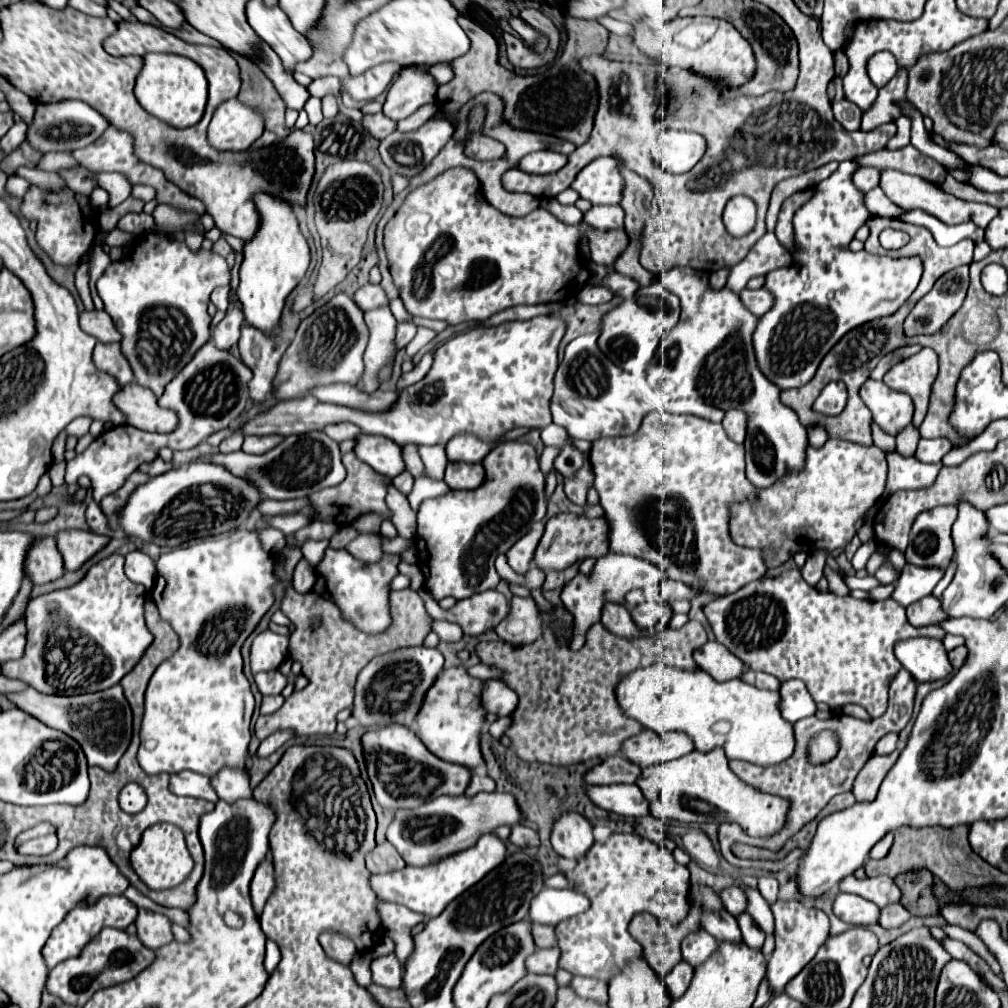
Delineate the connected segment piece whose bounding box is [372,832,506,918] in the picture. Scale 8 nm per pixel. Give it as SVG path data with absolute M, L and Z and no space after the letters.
M488 832L488 834L480 836L480 840L472 848L446 856L446 858L440 858L440 860L434 860L432 864L426 864L422 868L406 866L396 872L376 874L376 876L372 876L372 888L384 902L400 904L414 912L424 914L426 918L434 918L456 896L460 896L464 890L468 890L470 886L480 882L490 870L494 870L504 860L504 856L506 856L506 844L494 832Z

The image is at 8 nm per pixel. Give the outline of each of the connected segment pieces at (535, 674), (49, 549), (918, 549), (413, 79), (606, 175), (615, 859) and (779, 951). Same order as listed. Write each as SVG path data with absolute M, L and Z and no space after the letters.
M556 608L552 616L542 614L542 620L544 620L542 638L528 646L512 646L506 642L482 642L476 646L476 652L484 664L494 664L506 672L504 682L520 698L512 714L512 726L506 732L512 738L512 746L516 748L516 754L524 762L540 762L540 764L552 764L552 766L572 766L572 764L588 762L592 758L604 760L612 754L622 752L622 742L626 738L640 734L642 724L626 716L624 710L620 708L616 700L616 684L624 680L628 674L632 674L634 670L648 668L656 662L662 662L678 670L696 670L698 664L694 662L692 656L704 642L708 642L706 630L702 628L700 622L694 622L694 620L684 624L680 630L666 628L664 632L658 632L654 636L636 636L636 638L616 636L598 622L588 630L584 648L578 652L572 652L566 644L558 640L552 628L556 622L558 626L566 628L566 636L572 636L572 616L564 608Z
M44 536L34 544L28 552L28 564L26 570L32 576L34 584L46 584L54 582L64 576L64 558L56 546L54 536Z
M936 506L916 518L906 550L908 564L942 570L950 566L950 560L954 556L950 530L956 514L956 506Z
M402 68L400 76L390 84L388 88L388 96L386 96L386 104L384 104L384 114L392 120L402 120L408 118L410 114L414 114L420 106L434 102L436 100L436 84L434 78L428 72L420 72L418 68Z
M600 156L578 172L572 188L580 194L580 198L590 200L594 206L616 206L622 202L626 180L614 158Z
M614 834L608 842L594 842L594 846L588 850L588 854L582 858L582 860L578 860L578 864L576 864L576 868L572 870L572 872L566 872L572 880L574 880L574 890L578 890L578 892L584 892L590 900L592 900L592 906L584 912L584 914L578 914L578 916L574 916L574 918L570 918L570 920L564 920L564 922L560 922L558 926L556 926L556 934L558 934L558 948L562 950L562 958L560 958L560 968L564 968L564 970L568 970L570 974L574 974L574 976L592 976L592 978L600 978L600 980L610 980L620 968L622 968L622 964L624 962L628 962L628 960L632 960L632 958L638 958L638 956L642 956L642 946L628 934L628 922L632 920L632 916L634 914L638 914L638 912L650 912L650 914L654 914L657 920L663 923L668 923L671 921L671 924L676 924L676 922L680 922L686 914L688 914L688 886L690 886L690 872L688 872L688 868L686 866L682 866L682 864L678 864L676 860L674 860L674 856L672 856L672 852L668 852L666 848L662 848L662 846L658 846L656 842L652 842L652 840L646 840L646 838L640 838L640 836L636 836L636 834Z
M778 900L770 906L776 918L776 950L768 960L768 980L772 992L782 992L784 986L816 956L824 940L830 936L830 918L824 910L814 906L806 906L802 902L782 902Z

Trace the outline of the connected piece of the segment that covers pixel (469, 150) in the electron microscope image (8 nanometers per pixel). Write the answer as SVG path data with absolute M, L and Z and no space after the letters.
M476 108L472 114L472 136L466 144L466 154L478 160L494 160L504 154L504 146L496 140L490 140L486 136L480 136L480 124L484 118L484 110Z

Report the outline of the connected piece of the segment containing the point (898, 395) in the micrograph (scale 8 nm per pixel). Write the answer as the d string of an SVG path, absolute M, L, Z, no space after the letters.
M866 380L860 388L860 398L870 408L874 422L890 436L896 436L912 422L912 398L904 392L888 388L882 380Z

